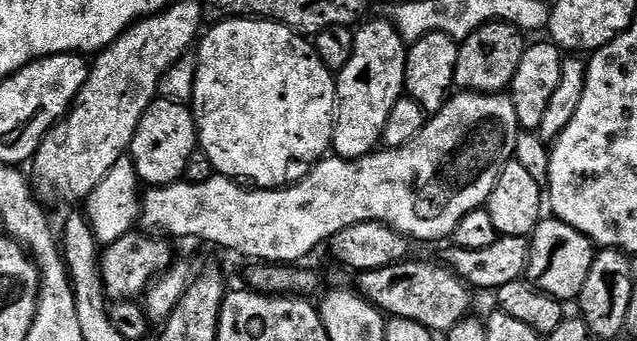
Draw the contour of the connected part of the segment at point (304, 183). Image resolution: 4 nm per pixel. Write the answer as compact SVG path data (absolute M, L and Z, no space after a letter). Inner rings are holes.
M461 91L447 100L442 110L425 123L422 134L418 134L418 138L406 146L377 150L357 160L325 158L313 164L302 179L283 188L245 186L219 174L197 184L177 182L149 187L140 201L138 224L148 234L163 234L168 238L189 236L192 240L205 240L208 244L217 244L228 252L245 256L248 262L266 264L307 261L304 259L319 244L327 245L332 236L338 234L338 230L358 222L385 224L412 242L447 241L458 222L466 218L466 214L487 205L498 174L516 155L516 135L521 131L511 96Z

